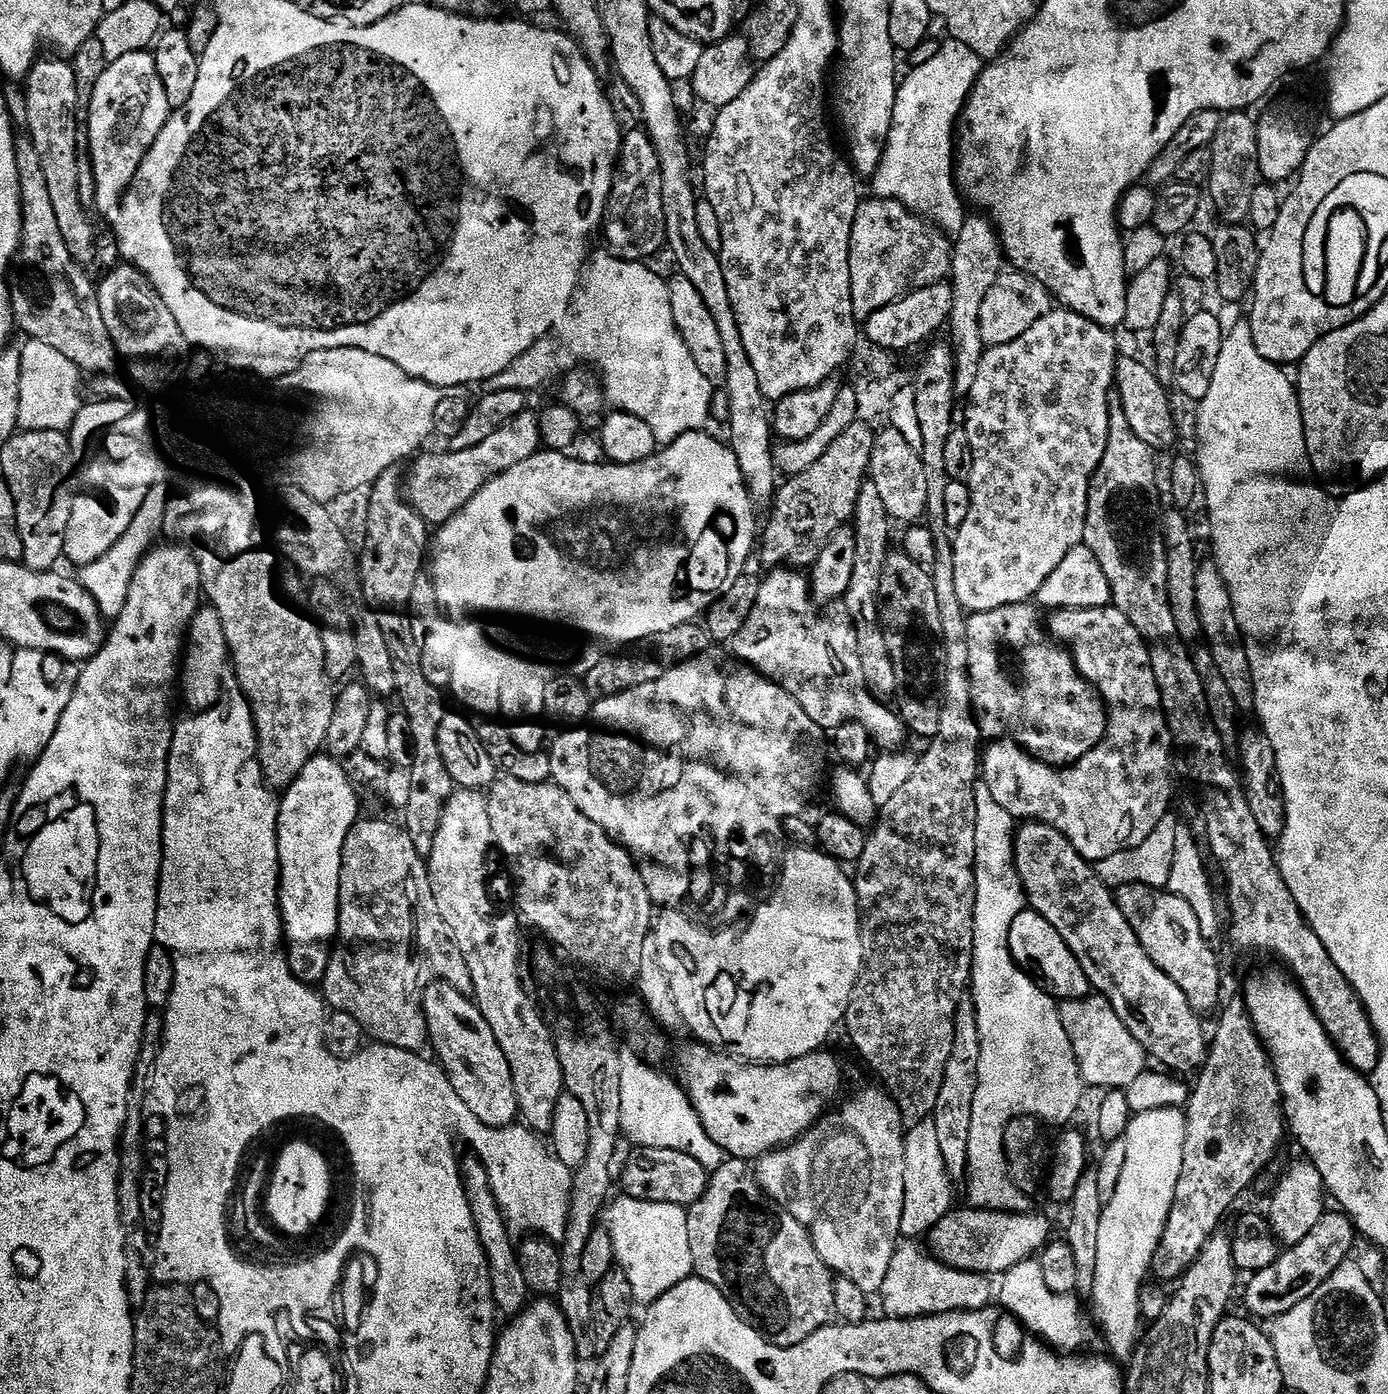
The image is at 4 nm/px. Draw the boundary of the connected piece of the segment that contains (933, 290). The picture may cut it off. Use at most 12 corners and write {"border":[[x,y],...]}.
{"border":[[951,283],[917,288],[863,321],[893,354],[931,341],[954,304]]}

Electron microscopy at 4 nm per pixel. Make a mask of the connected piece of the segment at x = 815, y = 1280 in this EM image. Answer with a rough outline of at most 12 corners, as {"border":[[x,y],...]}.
{"border":[[747,1160],[688,1209],[695,1275],[757,1334],[837,1319],[834,1276]]}

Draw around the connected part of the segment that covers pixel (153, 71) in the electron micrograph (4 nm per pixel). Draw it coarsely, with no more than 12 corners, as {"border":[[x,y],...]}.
{"border":[[155,55],[109,63],[87,104],[94,208],[112,218],[170,115]]}

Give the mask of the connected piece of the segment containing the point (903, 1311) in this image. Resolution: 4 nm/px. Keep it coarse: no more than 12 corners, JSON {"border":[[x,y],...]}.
{"border":[[901,1243],[878,1293],[889,1317],[989,1307],[987,1275]]}

